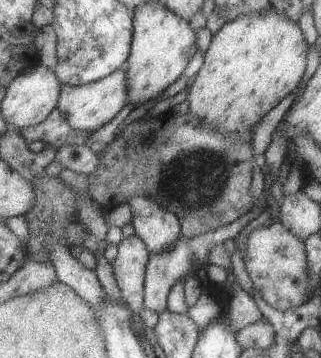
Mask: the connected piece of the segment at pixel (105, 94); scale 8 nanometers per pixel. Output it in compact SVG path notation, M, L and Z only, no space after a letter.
M127 70L116 71L114 75L89 83L83 86L73 86L64 84L60 109L65 113L72 127L80 131L94 133L104 125L108 125L112 119L116 119L122 109L130 103L130 87L128 87Z

